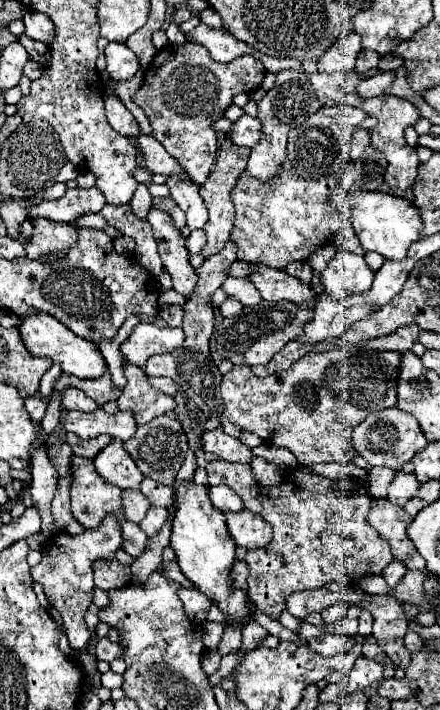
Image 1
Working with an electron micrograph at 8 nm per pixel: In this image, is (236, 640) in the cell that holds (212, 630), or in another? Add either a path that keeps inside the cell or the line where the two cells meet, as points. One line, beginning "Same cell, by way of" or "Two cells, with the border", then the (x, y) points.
Two cells, with the border (218, 649), (220, 640), (224, 635), (226, 624)

